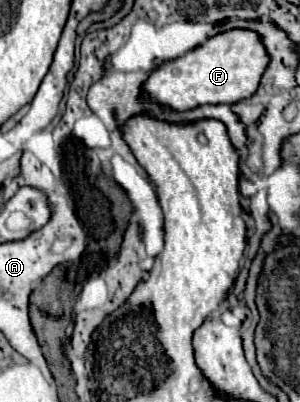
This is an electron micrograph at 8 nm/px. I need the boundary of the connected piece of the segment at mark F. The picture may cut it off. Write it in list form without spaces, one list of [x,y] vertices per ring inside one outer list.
[[[230,29],[152,71],[142,87],[142,93],[146,99],[174,107],[176,111],[194,109],[204,103],[236,103],[256,93],[266,65],[270,65],[270,57],[266,57],[262,37],[258,37],[252,29]]]

